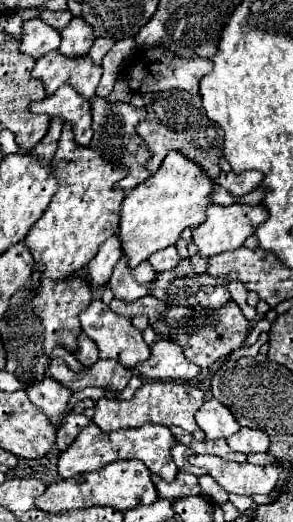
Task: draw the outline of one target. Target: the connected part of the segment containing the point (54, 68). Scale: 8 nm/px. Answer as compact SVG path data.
M58 51L46 53L44 57L36 59L36 65L32 69L32 77L40 79L46 87L46 93L52 95L62 83L70 83L76 87L80 95L86 99L94 95L100 77L102 67L96 65L90 55L84 57L64 57Z

